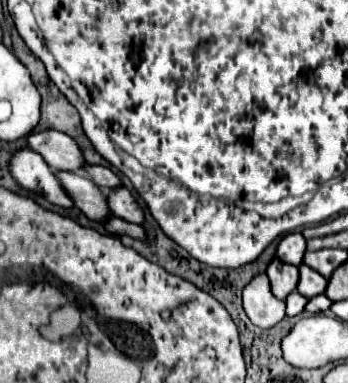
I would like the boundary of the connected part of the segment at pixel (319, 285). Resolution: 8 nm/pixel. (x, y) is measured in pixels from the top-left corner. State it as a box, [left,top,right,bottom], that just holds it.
[297,264,327,298]

